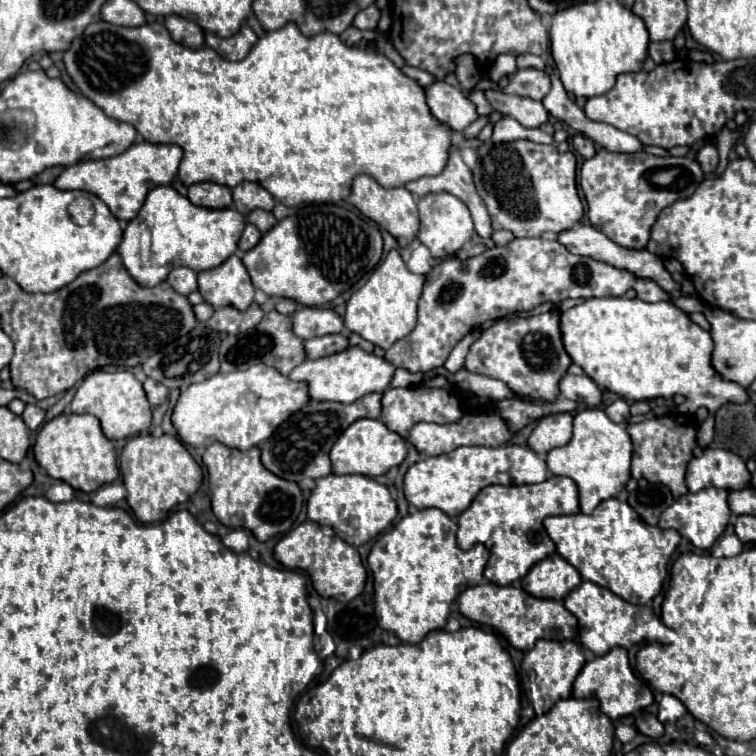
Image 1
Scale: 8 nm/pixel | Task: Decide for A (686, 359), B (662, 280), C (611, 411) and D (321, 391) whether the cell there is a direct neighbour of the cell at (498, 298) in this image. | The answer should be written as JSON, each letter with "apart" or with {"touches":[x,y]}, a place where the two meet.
{"A":{"touches":[603,296]},"B":{"touches":[612,265]},"C":"apart","D":{"touches":[390,361]}}

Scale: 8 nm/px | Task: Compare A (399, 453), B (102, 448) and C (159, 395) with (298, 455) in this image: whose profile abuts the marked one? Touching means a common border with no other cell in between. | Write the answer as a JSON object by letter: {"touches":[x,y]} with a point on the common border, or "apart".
{"A":{"touches":[341,434]},"B":"apart","C":"apart"}

